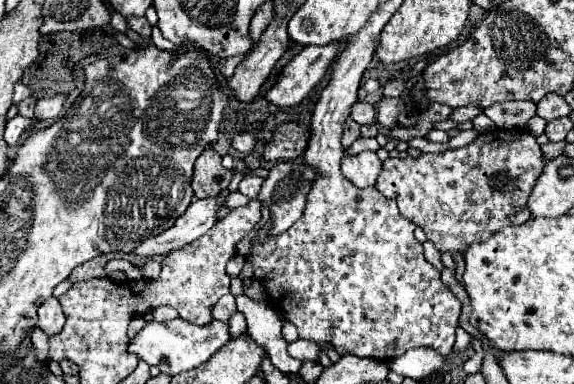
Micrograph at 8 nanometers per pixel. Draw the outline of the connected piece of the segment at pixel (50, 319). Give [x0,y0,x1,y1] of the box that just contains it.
[38,297,64,335]

